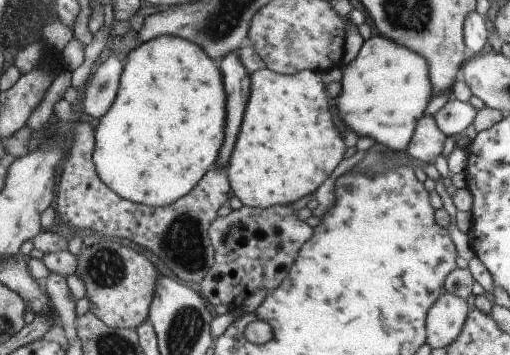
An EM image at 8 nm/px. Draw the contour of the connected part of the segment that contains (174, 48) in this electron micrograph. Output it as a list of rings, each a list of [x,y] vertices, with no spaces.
[[[161,35],[139,44],[127,56],[114,107],[101,119],[95,160],[102,179],[123,198],[152,207],[177,203],[213,170],[226,146],[230,96],[221,63],[195,41]]]

